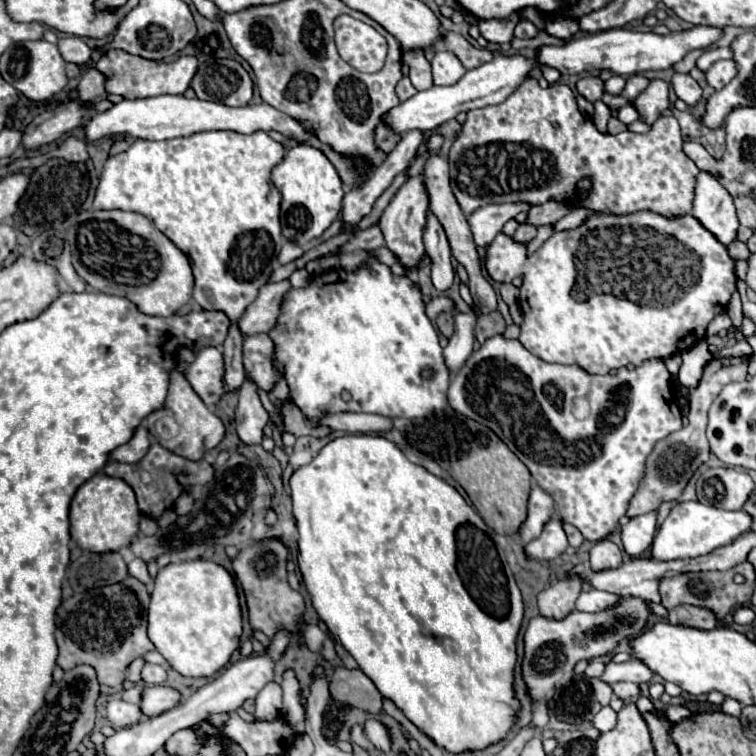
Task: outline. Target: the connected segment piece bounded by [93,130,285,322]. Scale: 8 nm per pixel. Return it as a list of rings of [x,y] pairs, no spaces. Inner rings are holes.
[[[197,132],[173,140],[135,140],[129,150],[109,156],[95,192],[95,210],[131,210],[147,216],[191,262],[195,274],[193,298],[203,310],[223,310],[231,322],[243,314],[275,266],[283,246],[279,224],[281,194],[271,182],[271,168],[285,156],[285,148],[267,132]]]

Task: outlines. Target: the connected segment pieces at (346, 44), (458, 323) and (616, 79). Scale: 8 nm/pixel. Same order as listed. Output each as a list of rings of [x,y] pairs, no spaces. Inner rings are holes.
[[[351,16],[335,20],[335,44],[339,56],[359,72],[381,70],[387,56],[385,38],[375,28]]]
[[[473,310],[455,314],[455,334],[449,338],[449,344],[443,350],[447,366],[453,372],[459,370],[459,366],[463,366],[463,362],[469,358],[469,354],[473,350],[473,344],[475,344],[473,328],[475,328],[475,322],[477,322],[477,314]]]
[[[611,76],[609,80],[605,80],[605,92],[607,94],[621,94],[625,88],[625,78],[623,76]]]

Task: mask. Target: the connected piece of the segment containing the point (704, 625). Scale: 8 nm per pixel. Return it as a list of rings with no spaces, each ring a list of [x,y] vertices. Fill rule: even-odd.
[[[691,604],[675,606],[669,612],[667,620],[671,624],[685,624],[685,626],[693,626],[693,628],[699,628],[699,630],[713,630],[719,624],[717,616],[711,610],[701,608],[701,606],[691,606]]]

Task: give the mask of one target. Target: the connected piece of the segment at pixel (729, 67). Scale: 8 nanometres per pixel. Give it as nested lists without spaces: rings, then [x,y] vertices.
[[[719,60],[719,62],[711,64],[711,68],[707,72],[703,72],[703,74],[705,74],[707,84],[711,88],[719,90],[719,88],[723,88],[735,76],[735,62],[731,62],[731,60]]]

